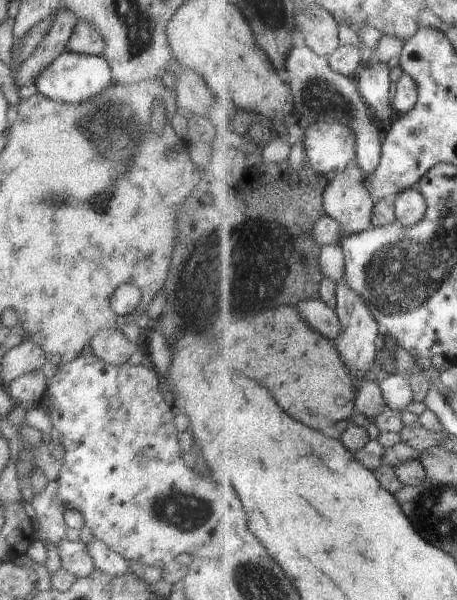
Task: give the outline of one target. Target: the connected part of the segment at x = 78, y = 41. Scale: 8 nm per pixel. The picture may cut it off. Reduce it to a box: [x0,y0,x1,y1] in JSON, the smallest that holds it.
[66,19,105,56]

